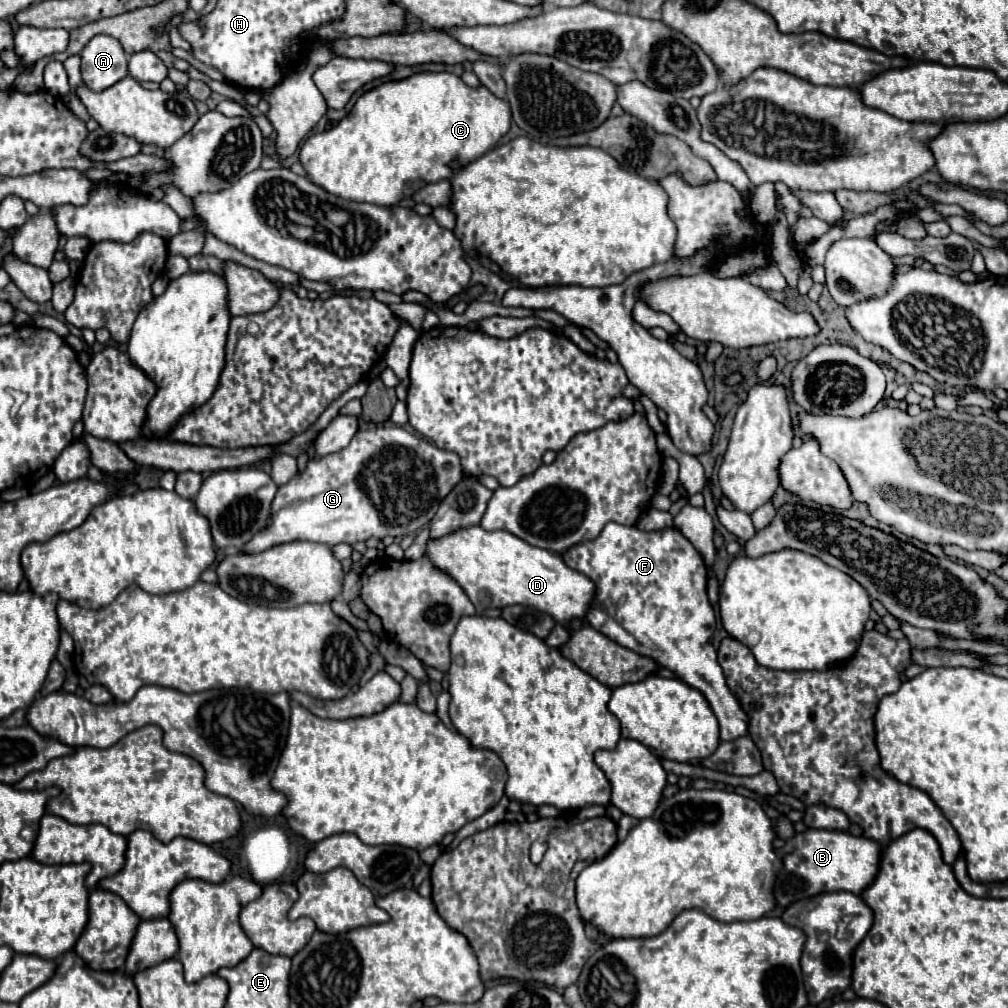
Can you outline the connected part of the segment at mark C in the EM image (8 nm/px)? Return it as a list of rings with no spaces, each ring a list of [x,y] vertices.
[[[422,72],[422,74],[414,74],[414,76],[410,76],[410,78],[406,78],[406,80],[400,80],[400,82],[382,84],[382,86],[374,88],[372,92],[366,92],[364,96],[360,96],[360,98],[356,100],[352,112],[350,112],[344,120],[340,120],[340,122],[336,124],[336,128],[326,130],[326,132],[320,132],[320,134],[310,134],[310,136],[306,138],[306,142],[304,142],[302,148],[300,148],[300,164],[302,164],[302,168],[306,170],[310,182],[314,182],[316,186],[324,188],[326,192],[330,192],[330,194],[334,194],[334,196],[338,196],[338,198],[354,200],[354,202],[368,202],[368,204],[378,204],[378,206],[394,206],[396,202],[400,202],[400,200],[412,196],[412,194],[402,194],[402,190],[404,190],[404,192],[414,192],[414,190],[426,186],[426,184],[440,182],[440,180],[448,180],[448,178],[454,174],[454,170],[448,168],[452,160],[460,158],[460,166],[466,166],[466,164],[474,162],[476,158],[480,158],[482,154],[486,154],[486,152],[488,152],[490,148],[494,148],[496,142],[508,132],[510,120],[512,120],[512,118],[510,118],[508,104],[506,104],[504,100],[496,98],[494,94],[490,94],[488,88],[482,86],[482,88],[474,90],[474,88],[466,86],[466,84],[462,82],[462,78],[458,78],[458,76],[450,74],[450,72]]]

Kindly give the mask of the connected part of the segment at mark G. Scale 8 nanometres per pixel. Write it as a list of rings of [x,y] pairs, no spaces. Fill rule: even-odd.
[[[380,424],[358,430],[350,446],[322,458],[310,458],[302,472],[298,472],[290,482],[278,486],[278,492],[270,506],[272,524],[256,532],[242,546],[240,554],[260,554],[272,546],[296,540],[326,542],[328,546],[336,546],[340,542],[366,542],[372,536],[406,536],[424,528],[432,520],[436,506],[462,478],[464,470],[458,454],[434,446],[422,436],[404,430],[402,426]]]

